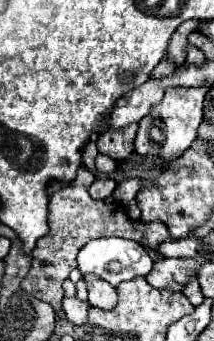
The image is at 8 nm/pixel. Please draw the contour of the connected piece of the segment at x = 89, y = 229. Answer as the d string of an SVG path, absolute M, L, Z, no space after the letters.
M80 168L74 182L70 182L68 186L52 194L48 202L48 228L50 230L44 238L36 242L36 248L32 250L32 266L20 284L22 290L30 292L42 302L48 302L54 308L54 312L62 310L62 298L64 298L62 284L70 276L70 272L76 268L76 254L86 242L94 238L102 238L102 236L118 236L118 238L130 238L134 242L140 242L144 248L158 252L162 242L172 240L170 232L166 230L162 222L132 220L128 218L122 206L92 200L88 194L92 180L96 180L94 174L86 168Z

